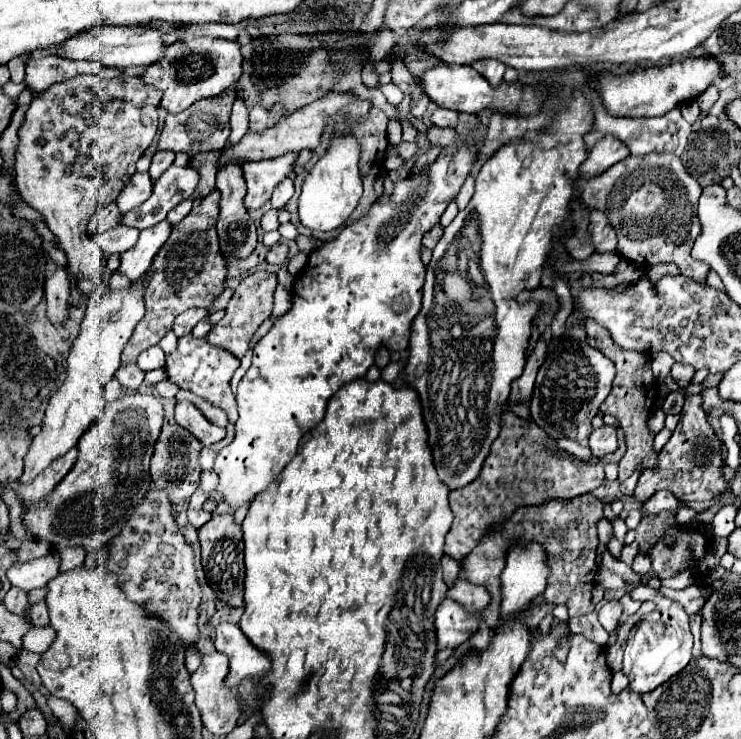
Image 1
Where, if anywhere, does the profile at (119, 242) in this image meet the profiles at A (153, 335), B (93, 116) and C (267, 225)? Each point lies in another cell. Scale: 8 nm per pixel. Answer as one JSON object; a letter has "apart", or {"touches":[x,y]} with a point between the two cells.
{"A":"apart","B":{"touches":[99,244]},"C":"apart"}

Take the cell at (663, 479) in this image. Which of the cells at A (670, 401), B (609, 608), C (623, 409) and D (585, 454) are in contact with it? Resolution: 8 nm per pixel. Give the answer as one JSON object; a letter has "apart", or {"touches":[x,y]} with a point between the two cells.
{"A":{"touches":[682,405]},"B":"apart","C":{"touches":[651,468]},"D":"apart"}

